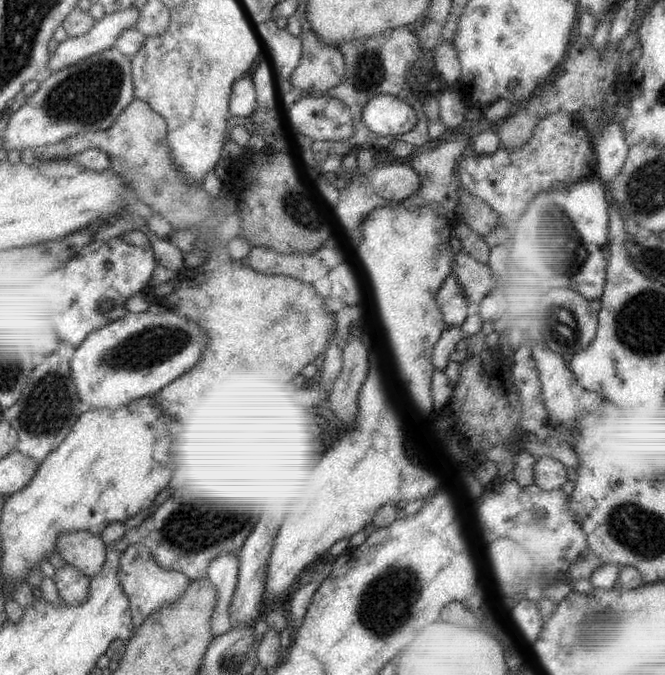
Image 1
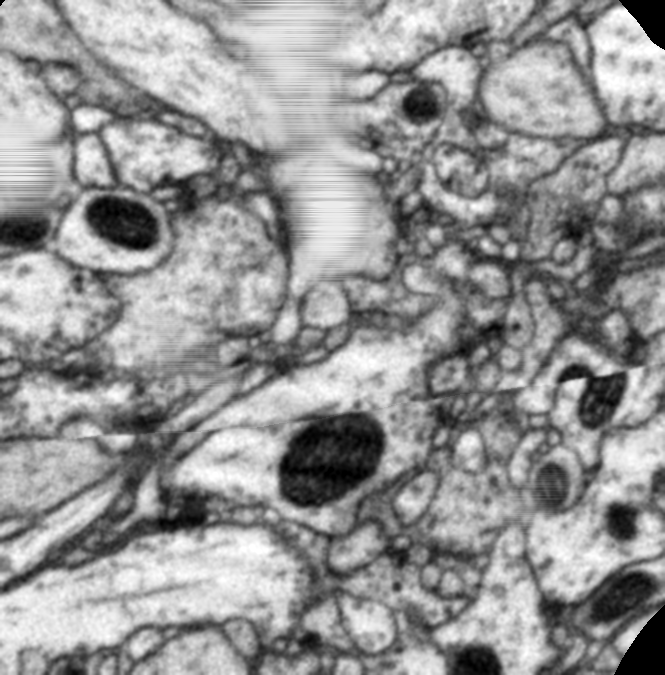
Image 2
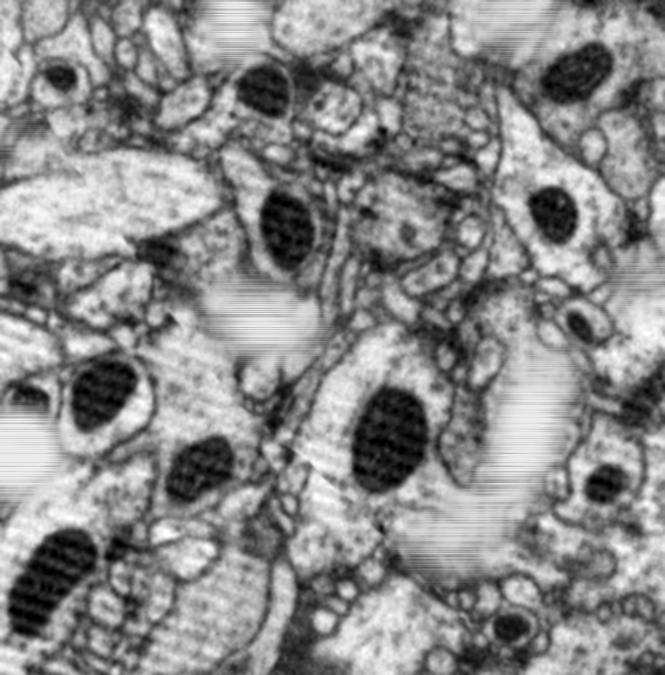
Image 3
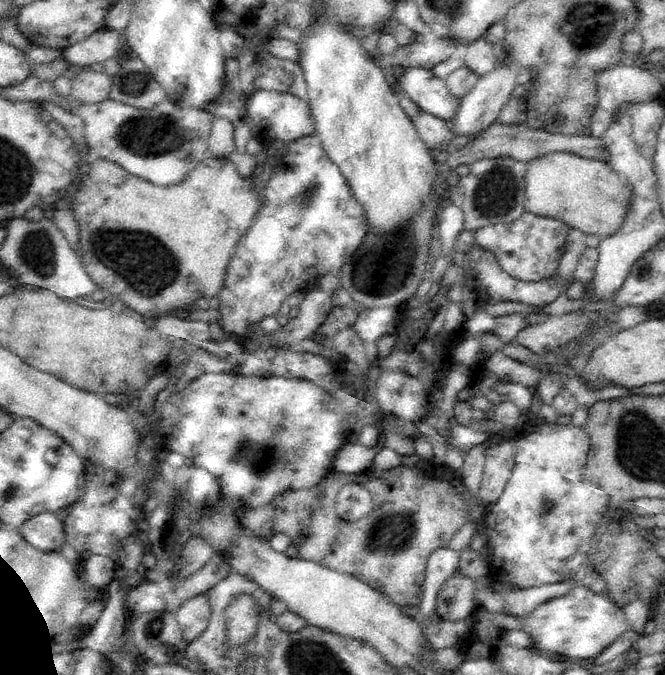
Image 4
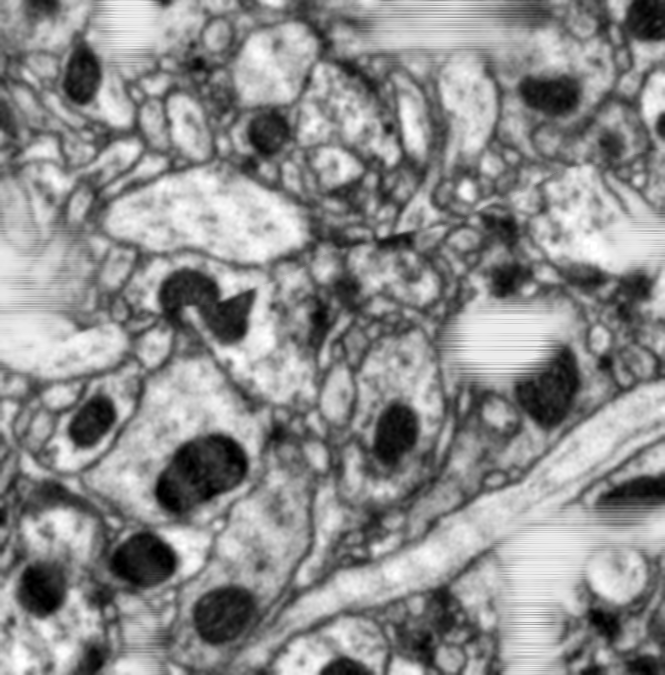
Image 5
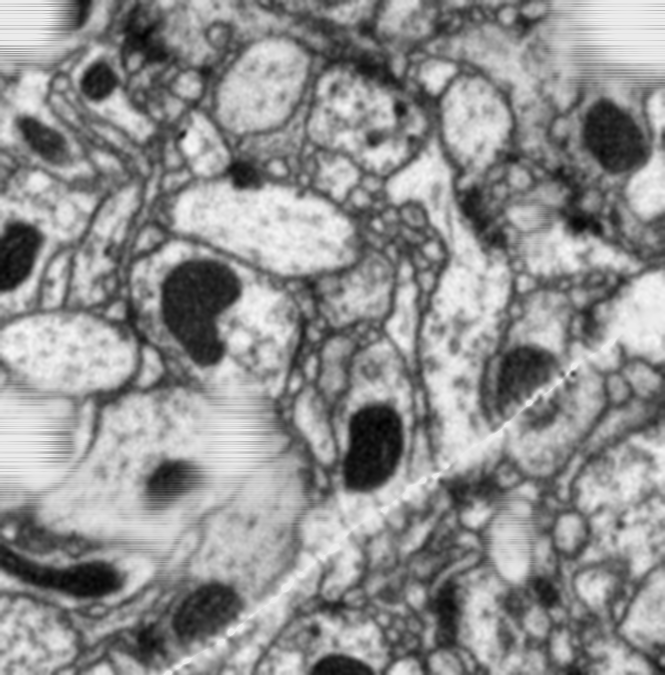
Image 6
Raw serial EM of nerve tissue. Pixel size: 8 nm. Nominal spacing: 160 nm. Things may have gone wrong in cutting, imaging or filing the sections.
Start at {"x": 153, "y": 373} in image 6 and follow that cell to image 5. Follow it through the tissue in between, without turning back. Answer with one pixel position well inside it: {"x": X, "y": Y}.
{"x": 152, "y": 348}

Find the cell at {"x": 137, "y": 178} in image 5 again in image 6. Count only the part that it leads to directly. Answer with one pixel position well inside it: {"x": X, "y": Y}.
{"x": 97, "y": 256}

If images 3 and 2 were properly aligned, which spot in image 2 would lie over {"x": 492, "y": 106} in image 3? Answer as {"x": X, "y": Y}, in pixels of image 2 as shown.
{"x": 585, "y": 269}

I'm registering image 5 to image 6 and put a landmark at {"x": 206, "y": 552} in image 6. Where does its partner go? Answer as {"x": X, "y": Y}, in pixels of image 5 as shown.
{"x": 232, "y": 542}

